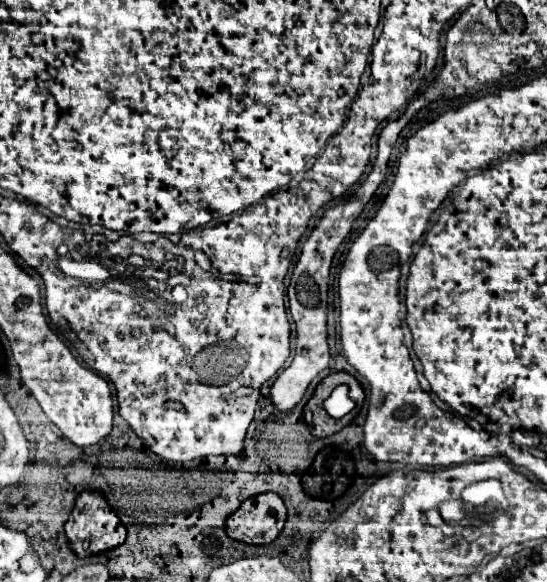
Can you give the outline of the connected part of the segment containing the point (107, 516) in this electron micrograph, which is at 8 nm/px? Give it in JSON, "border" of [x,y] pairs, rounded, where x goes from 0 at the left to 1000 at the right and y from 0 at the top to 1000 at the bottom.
{"border":[[[152,845],[152,849],[144,849],[144,856],[137,863],[137,873],[126,883],[126,893],[119,900],[119,918],[122,918],[130,945],[144,959],[155,959],[155,955],[188,952],[188,948],[199,948],[199,945],[221,938],[229,931],[232,911],[218,897],[214,883],[199,873],[188,849],[181,849],[181,845]]]}

